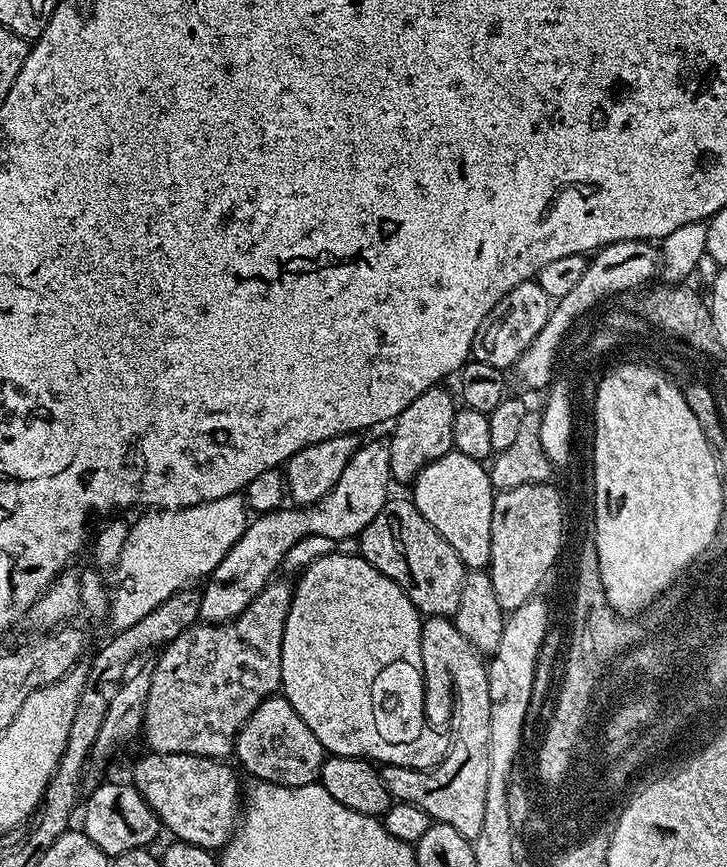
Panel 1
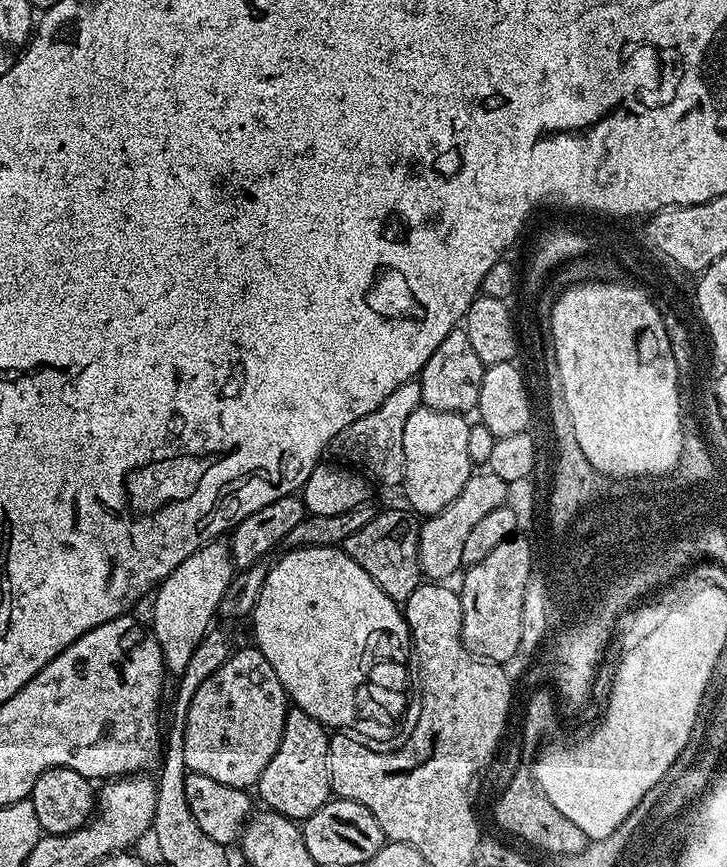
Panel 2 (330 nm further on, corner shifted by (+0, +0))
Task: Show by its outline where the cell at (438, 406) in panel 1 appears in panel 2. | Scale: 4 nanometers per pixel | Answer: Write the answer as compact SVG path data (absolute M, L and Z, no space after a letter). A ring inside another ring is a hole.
M463 327L453 328L446 338L442 338L438 350L430 354L426 366L419 374L420 398L425 408L468 414L475 409L478 394L482 390L482 378L486 365L474 354L474 346L470 346L470 338Z

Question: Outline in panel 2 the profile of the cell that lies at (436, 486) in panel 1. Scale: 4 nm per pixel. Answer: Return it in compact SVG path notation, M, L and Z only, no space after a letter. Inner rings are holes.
M423 406L416 408L414 414L406 418L406 431L402 434L402 493L408 499L407 507L413 513L421 512L421 517L427 518L441 512L450 506L450 502L454 502L454 498L458 498L458 494L462 494L462 486L466 486L474 474L470 458L472 424L468 419L467 415L458 412L443 412Z

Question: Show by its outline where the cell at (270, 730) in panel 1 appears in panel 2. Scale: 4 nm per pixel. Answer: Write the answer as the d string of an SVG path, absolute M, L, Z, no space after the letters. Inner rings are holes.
M255 646L233 651L216 673L198 687L186 715L184 765L189 772L206 774L214 782L251 789L260 780L270 758L282 742L282 730L290 707L274 666Z

